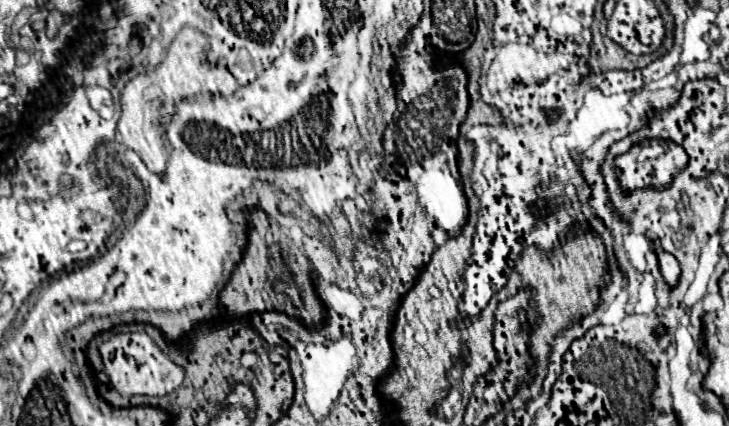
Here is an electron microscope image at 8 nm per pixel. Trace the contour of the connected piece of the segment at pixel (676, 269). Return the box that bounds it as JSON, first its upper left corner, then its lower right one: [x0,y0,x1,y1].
[656,245,680,289]

